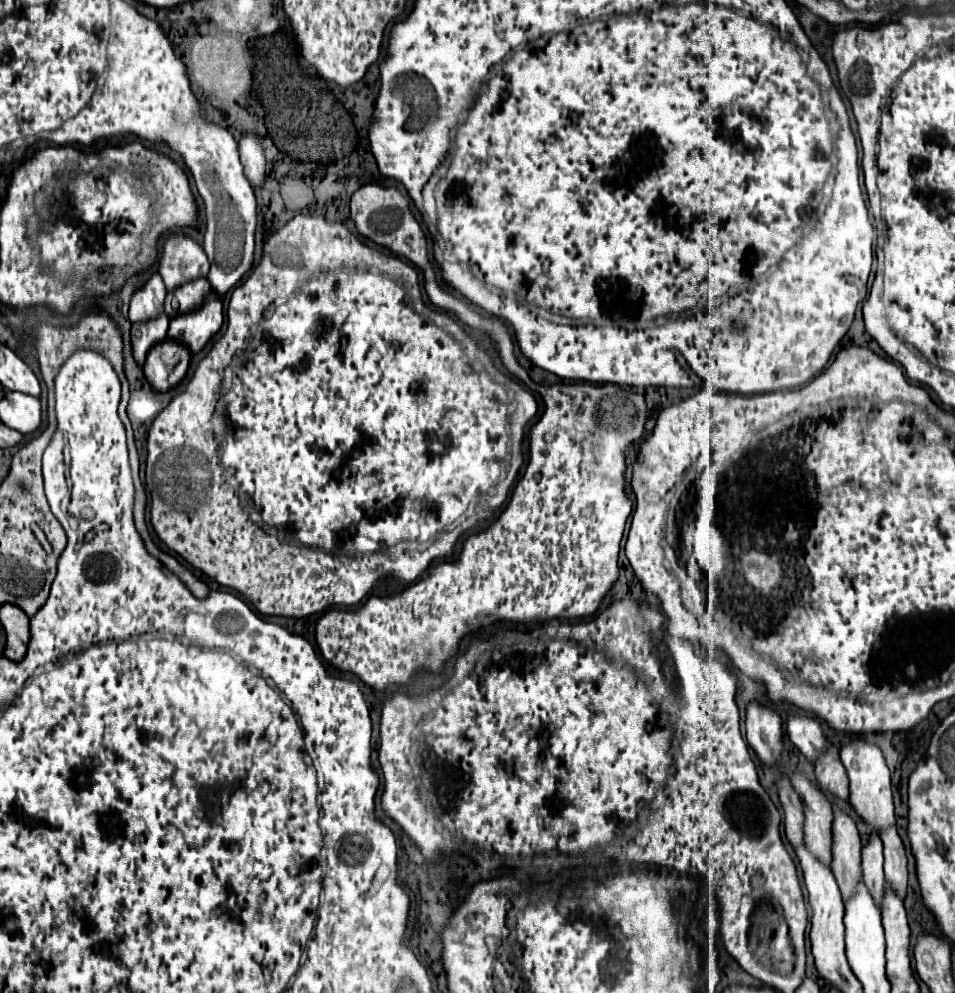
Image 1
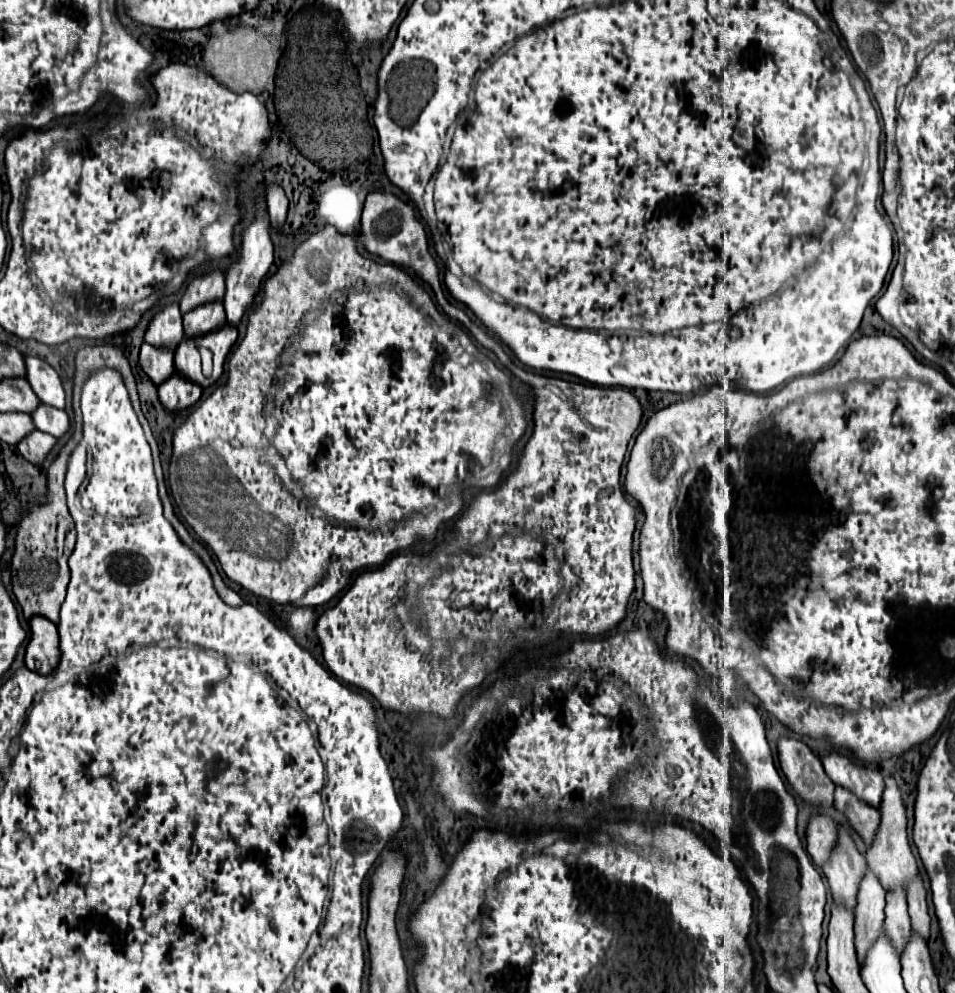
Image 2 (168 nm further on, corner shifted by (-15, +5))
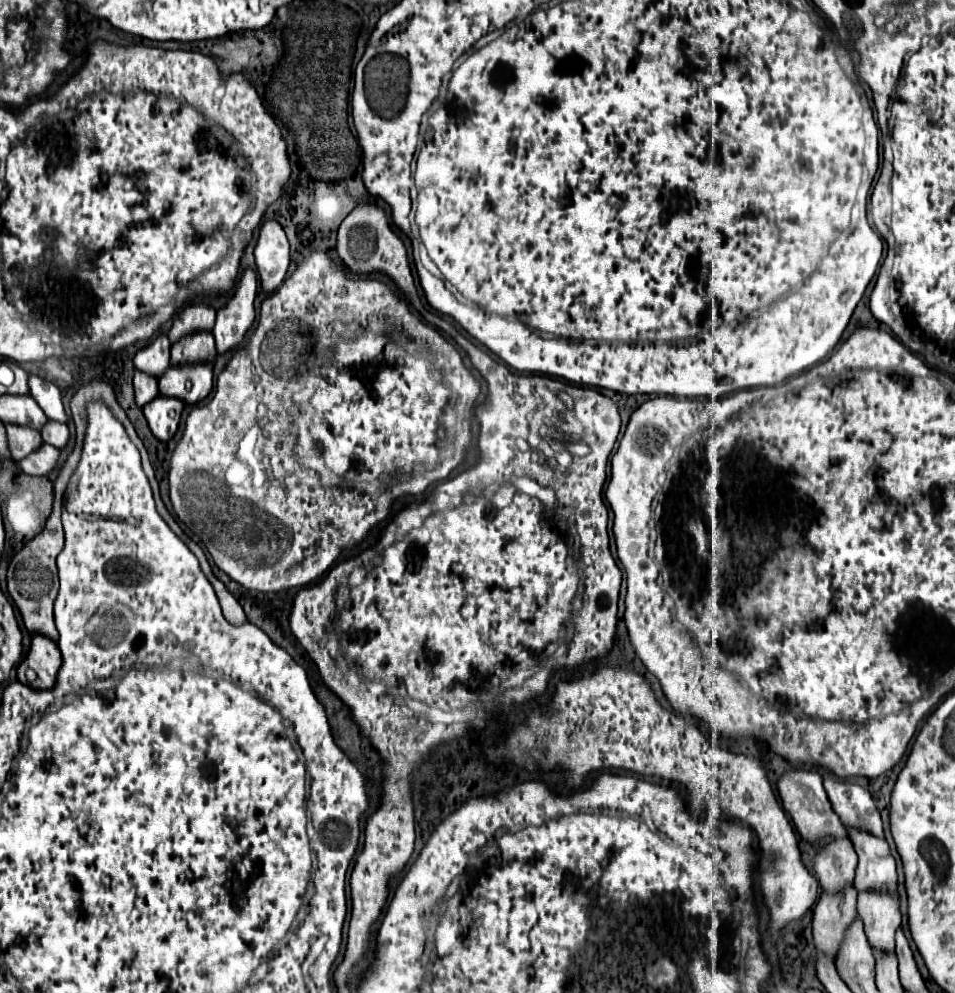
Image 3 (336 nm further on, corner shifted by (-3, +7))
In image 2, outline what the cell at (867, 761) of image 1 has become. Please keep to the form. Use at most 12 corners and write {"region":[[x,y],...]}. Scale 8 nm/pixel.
{"region":[[885,775],[881,823],[865,859],[885,889],[917,871],[899,783]]}

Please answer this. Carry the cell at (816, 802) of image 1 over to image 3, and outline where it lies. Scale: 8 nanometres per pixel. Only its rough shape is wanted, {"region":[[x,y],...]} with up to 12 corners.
{"region":[[853,885],[821,895],[813,913],[819,953],[837,957],[857,915]]}

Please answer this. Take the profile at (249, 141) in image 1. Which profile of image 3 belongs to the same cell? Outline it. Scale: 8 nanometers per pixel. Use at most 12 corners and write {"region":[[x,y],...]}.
{"region":[[265,221],[255,247],[263,291],[285,281],[289,241],[283,227]]}

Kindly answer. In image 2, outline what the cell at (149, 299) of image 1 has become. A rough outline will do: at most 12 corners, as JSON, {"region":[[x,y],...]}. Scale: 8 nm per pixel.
{"region":[[179,303],[155,313],[145,341],[175,347],[183,339]]}

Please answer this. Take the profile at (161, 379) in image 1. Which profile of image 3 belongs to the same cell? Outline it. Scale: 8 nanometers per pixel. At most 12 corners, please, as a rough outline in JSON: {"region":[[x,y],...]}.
{"region":[[159,395],[143,407],[149,429],[167,443],[179,429],[179,399]]}

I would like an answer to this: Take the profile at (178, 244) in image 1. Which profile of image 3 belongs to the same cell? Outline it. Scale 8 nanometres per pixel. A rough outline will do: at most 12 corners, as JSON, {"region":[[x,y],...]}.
{"region":[[207,303],[191,305],[175,315],[167,333],[171,343],[187,331],[215,325]]}

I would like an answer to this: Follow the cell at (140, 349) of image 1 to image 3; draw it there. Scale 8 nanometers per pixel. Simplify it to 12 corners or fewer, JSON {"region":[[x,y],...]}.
{"region":[[135,371],[137,407],[159,395],[157,379]]}

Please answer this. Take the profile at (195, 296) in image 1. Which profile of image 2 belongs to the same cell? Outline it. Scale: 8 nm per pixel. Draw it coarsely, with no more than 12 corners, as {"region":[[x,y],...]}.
{"region":[[209,301],[183,315],[187,335],[225,323],[223,301]]}

